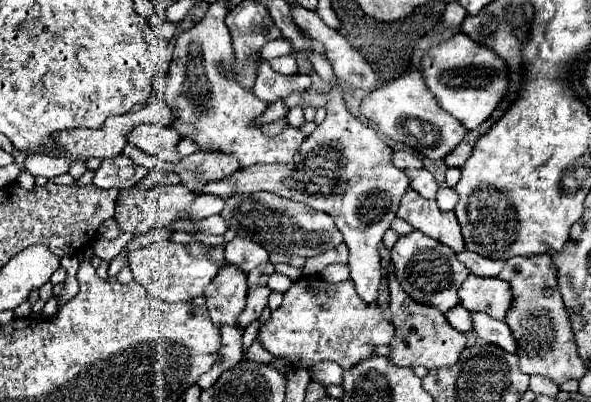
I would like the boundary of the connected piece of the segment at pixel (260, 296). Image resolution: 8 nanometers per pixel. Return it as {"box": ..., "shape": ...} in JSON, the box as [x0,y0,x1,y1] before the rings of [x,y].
{"box":[239,285,271,329],"shape":[[[267,285],[261,287],[253,287],[247,293],[247,305],[243,309],[243,313],[239,315],[239,325],[245,329],[253,319],[257,319],[261,315],[261,311],[267,307],[267,299],[269,299],[271,289]]]}

